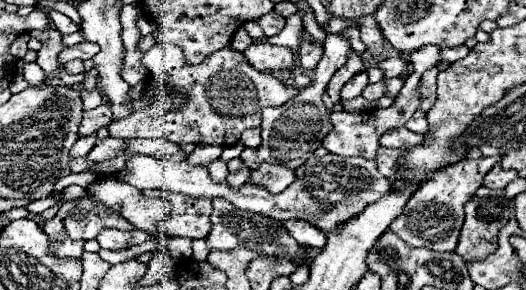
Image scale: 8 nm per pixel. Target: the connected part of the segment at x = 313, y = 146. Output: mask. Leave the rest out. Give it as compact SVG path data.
M332 34L326 38L324 56L318 62L318 66L314 68L310 86L302 88L298 96L294 96L292 100L288 100L288 104L284 104L280 108L264 108L264 112L262 112L262 144L258 148L244 148L244 152L240 154L244 164L248 164L250 168L258 168L260 164L268 162L268 164L284 164L286 168L296 170L308 158L312 158L312 154L322 146L324 136L328 136L328 132L332 132L332 122L328 118L330 114L322 104L322 94L324 94L332 74L346 64L348 50L350 50L350 44L340 34Z

